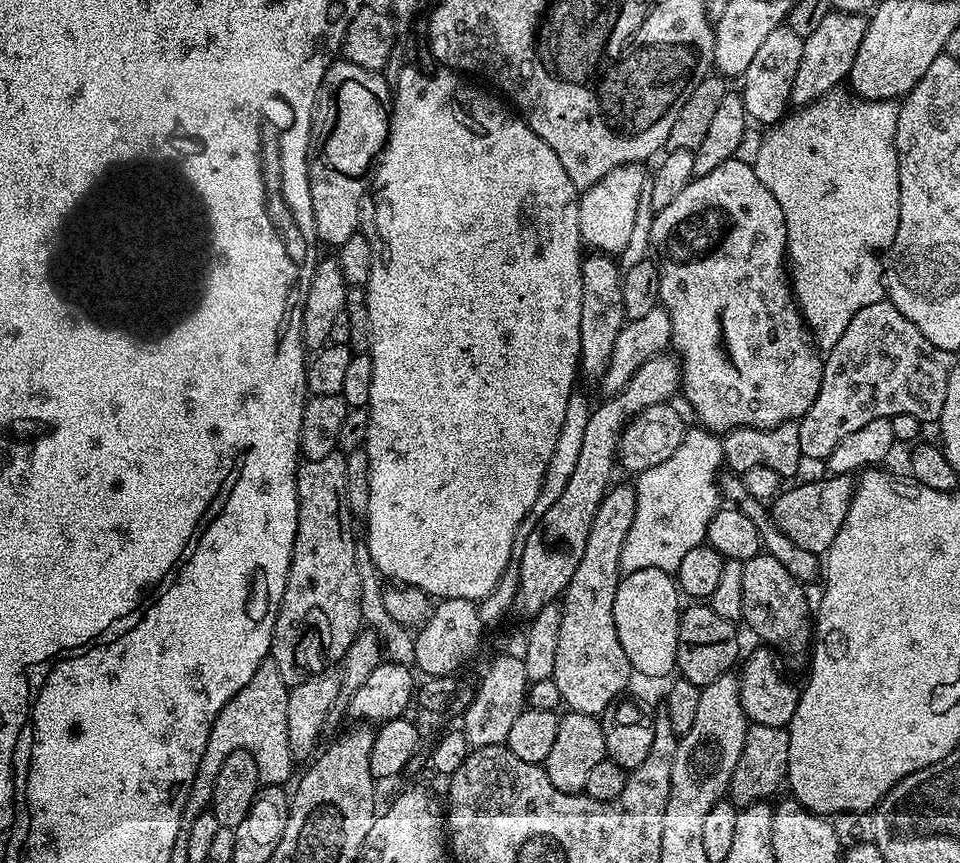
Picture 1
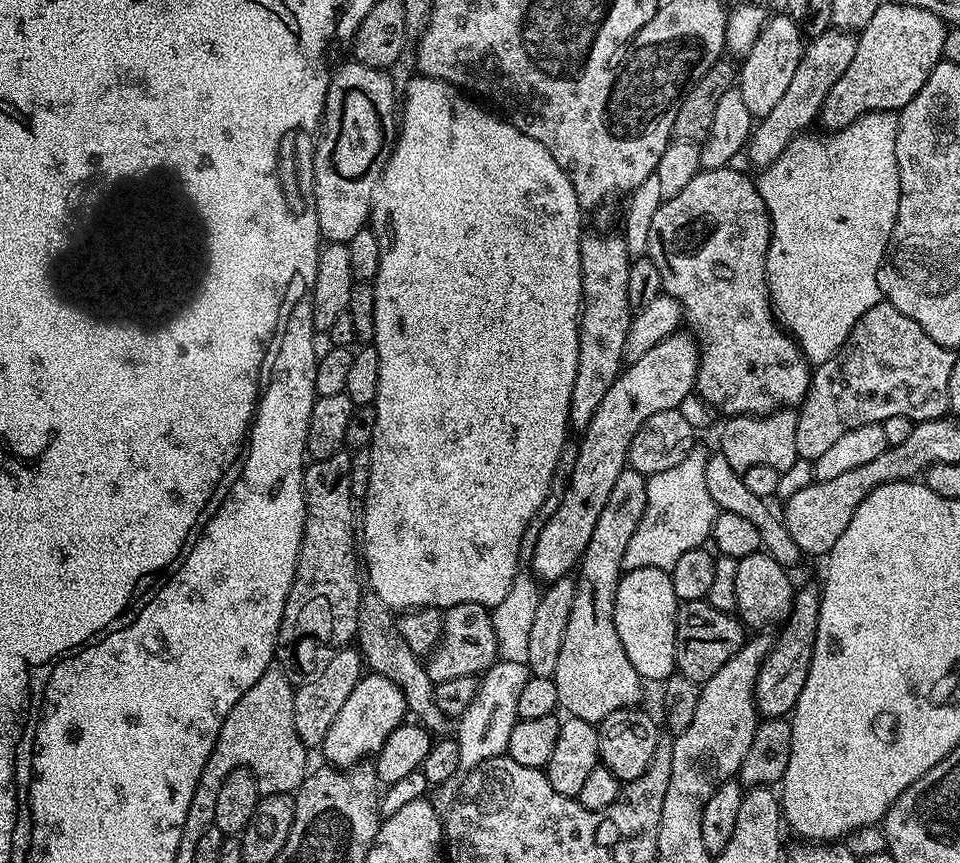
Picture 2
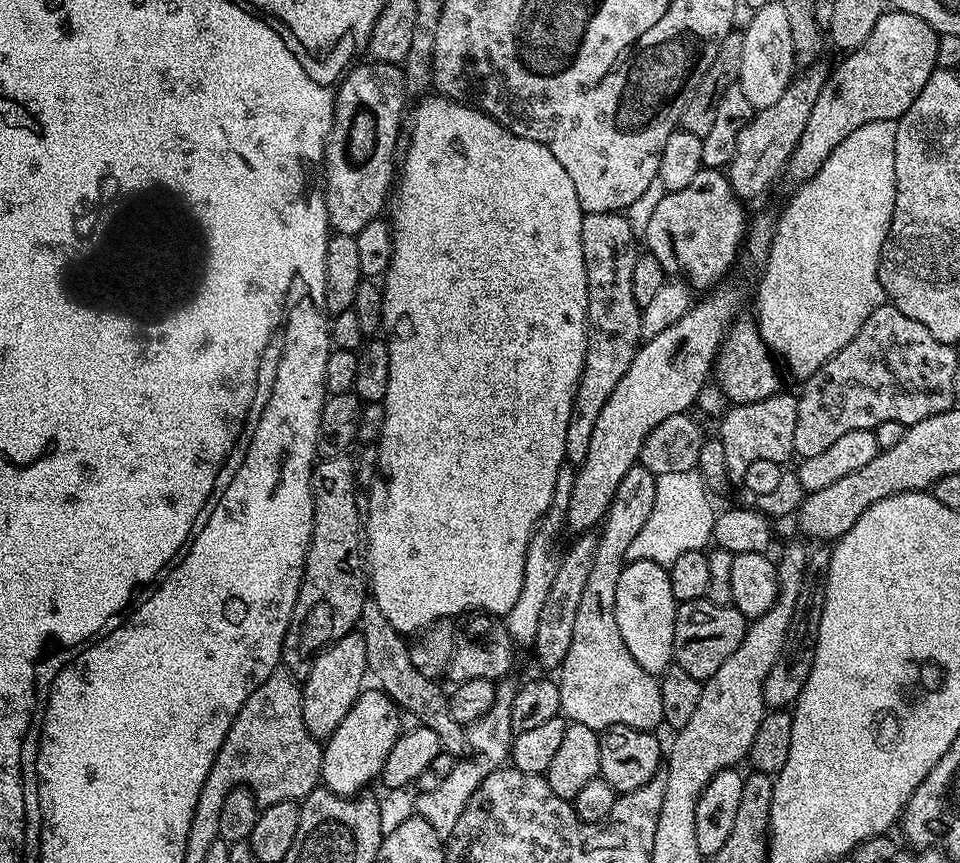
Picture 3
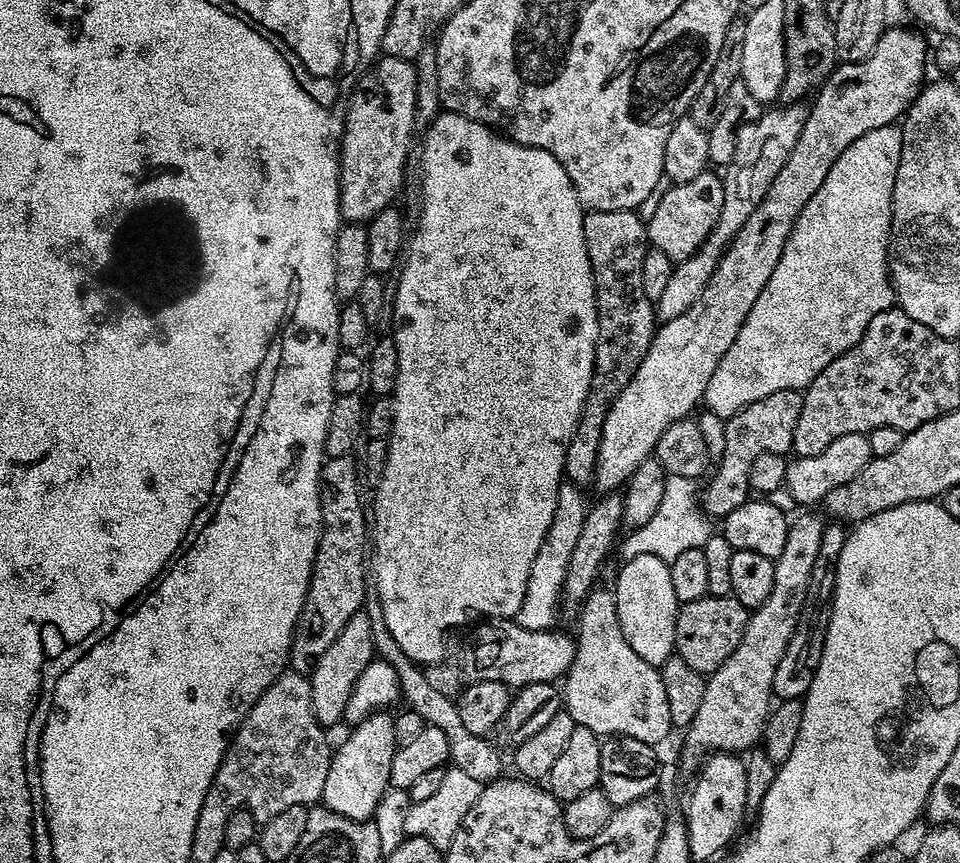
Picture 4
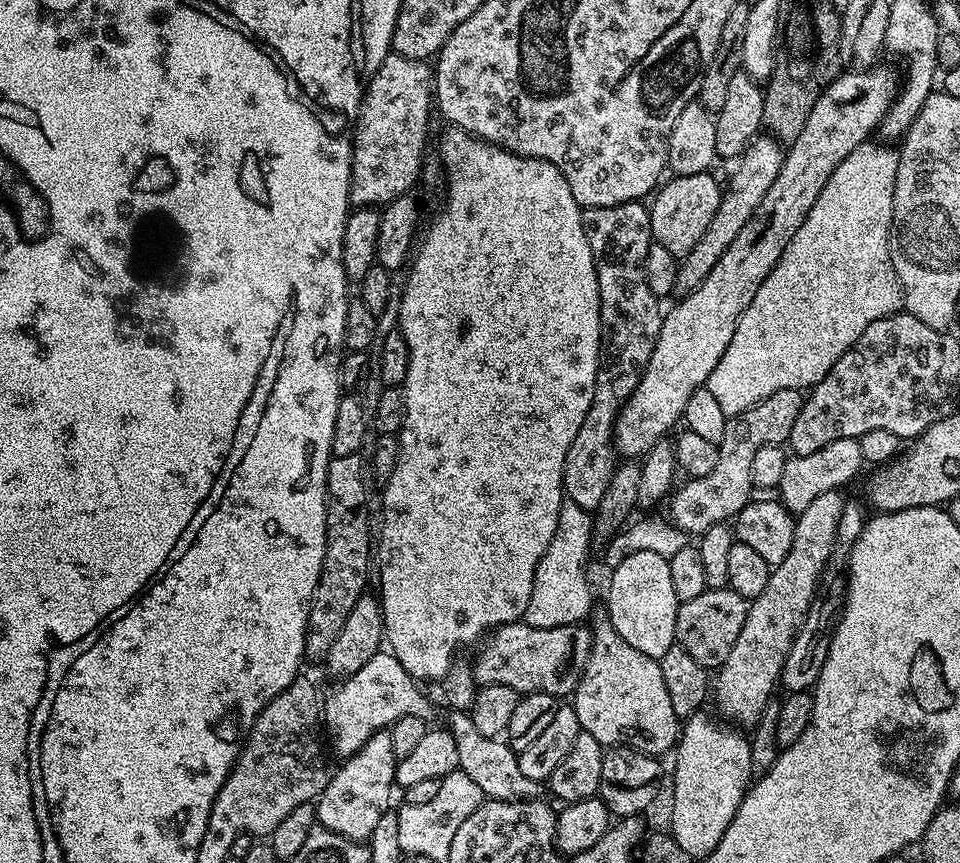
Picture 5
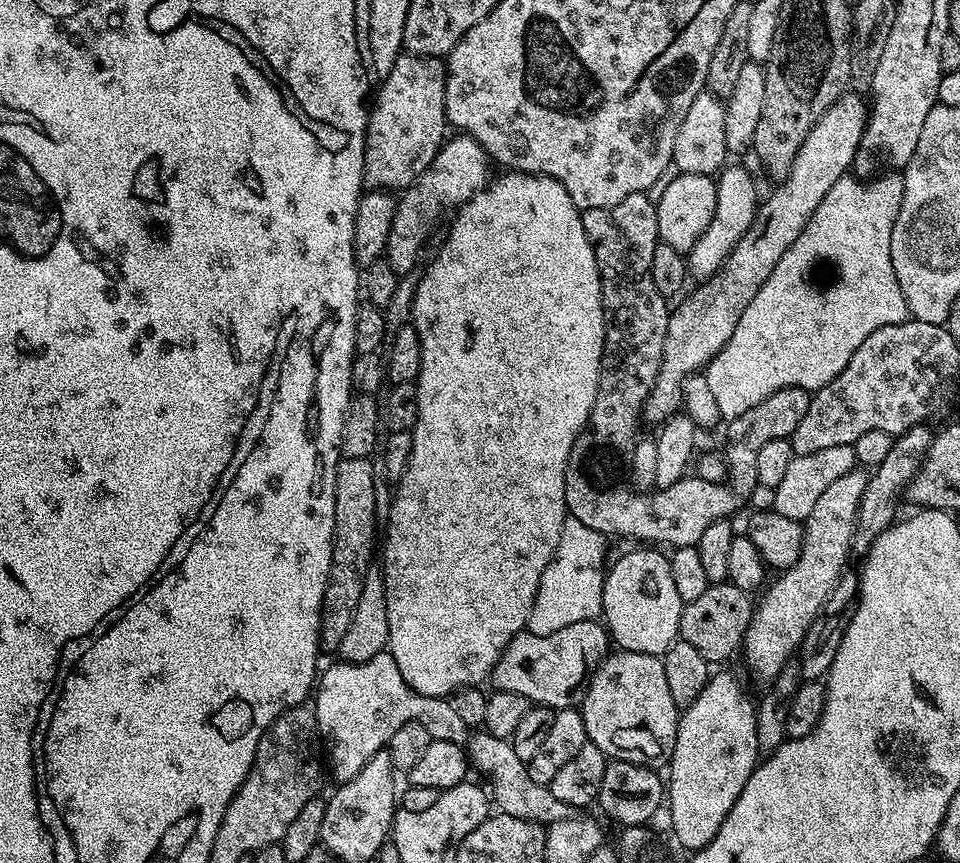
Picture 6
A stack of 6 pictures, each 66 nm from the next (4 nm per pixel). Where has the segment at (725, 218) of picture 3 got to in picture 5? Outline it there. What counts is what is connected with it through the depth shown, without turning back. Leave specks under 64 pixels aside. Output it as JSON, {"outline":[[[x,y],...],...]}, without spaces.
{"outline":[[[711,171],[689,176],[673,175],[672,181],[669,184],[661,183],[658,191],[651,197],[653,241],[666,246],[666,250],[670,250],[670,254],[677,258],[683,258],[699,242],[702,234],[706,234],[710,218],[714,218],[714,214],[720,208],[722,184],[721,181],[719,184],[712,175]]]}

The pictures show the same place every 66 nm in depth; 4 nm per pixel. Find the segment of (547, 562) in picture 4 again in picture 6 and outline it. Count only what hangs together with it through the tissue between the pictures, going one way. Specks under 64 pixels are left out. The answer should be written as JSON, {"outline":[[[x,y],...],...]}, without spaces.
{"outline":[[[568,516],[562,526],[562,534],[558,538],[558,546],[538,582],[538,590],[534,598],[534,606],[528,615],[526,625],[527,631],[545,636],[554,634],[554,630],[562,630],[562,626],[574,626],[574,622],[597,619],[603,613],[602,590],[604,589],[604,577],[606,575],[606,560],[604,564],[604,543],[606,537],[598,530],[590,530],[583,522],[578,522],[578,518]]]}

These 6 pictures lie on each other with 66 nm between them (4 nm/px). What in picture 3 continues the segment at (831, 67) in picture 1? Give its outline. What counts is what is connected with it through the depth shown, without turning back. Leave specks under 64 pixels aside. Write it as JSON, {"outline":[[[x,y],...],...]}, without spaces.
{"outline":[[[824,62],[807,65],[799,74],[793,75],[790,86],[786,86],[786,94],[782,94],[774,106],[759,109],[752,121],[738,134],[738,146],[726,175],[741,201],[749,202],[755,196],[762,195],[787,169],[788,160],[802,138],[802,130],[806,130],[806,122],[818,103],[818,94],[822,94],[822,86],[829,75],[830,68]]]}

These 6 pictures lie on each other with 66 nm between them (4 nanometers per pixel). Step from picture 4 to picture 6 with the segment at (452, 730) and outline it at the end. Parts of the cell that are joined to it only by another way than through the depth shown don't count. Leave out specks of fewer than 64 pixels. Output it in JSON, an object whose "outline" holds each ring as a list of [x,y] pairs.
{"outline":[[[478,730],[468,738],[466,751],[469,763],[475,769],[477,767],[482,773],[492,777],[492,788],[490,787],[492,800],[503,815],[543,824],[560,819],[562,810],[553,792],[547,785],[534,782],[534,778],[529,774],[527,761],[519,758],[509,739],[504,740],[496,735],[490,735],[486,730]]]}

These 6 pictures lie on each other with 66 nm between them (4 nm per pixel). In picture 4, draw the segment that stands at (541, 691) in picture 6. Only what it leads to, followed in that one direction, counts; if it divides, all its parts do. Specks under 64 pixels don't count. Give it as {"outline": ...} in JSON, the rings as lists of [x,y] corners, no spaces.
{"outline":[[[492,618],[468,640],[462,655],[462,671],[469,681],[502,682],[515,690],[533,684],[559,681],[570,670],[576,653],[571,635],[557,630],[526,630],[512,618]]]}

